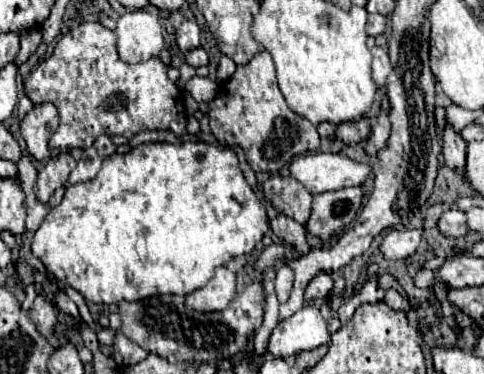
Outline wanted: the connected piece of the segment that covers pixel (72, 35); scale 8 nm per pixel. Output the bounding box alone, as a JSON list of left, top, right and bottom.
[24,22,188,150]

